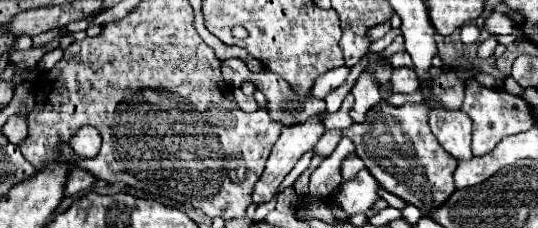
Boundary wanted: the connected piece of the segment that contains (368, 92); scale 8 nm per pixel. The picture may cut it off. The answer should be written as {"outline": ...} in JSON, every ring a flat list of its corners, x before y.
{"outline":[[365,71,365,73,359,75,357,83,355,83,353,89,351,89,351,93,353,93,353,97,355,97,355,105,353,105,353,109,351,109,353,121,361,123,361,121,365,119,365,113,383,99,383,97,381,97,381,95,383,95,381,89,383,89,383,87,375,81,375,77,369,75,369,71]]}

